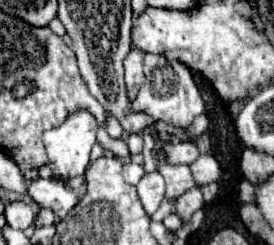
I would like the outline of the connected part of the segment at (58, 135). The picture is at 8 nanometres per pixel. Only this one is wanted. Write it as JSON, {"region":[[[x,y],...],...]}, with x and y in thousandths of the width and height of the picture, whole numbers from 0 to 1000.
{"region":[[[285,453],[255,469],[219,518],[161,535],[153,567],[175,624],[175,682],[197,698],[197,722],[212,739],[248,739],[263,722],[307,714],[314,698],[314,673],[328,657],[328,608],[350,584],[350,486],[321,453]]]}

